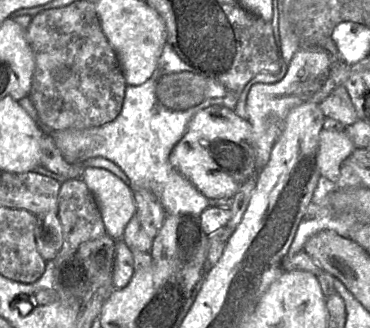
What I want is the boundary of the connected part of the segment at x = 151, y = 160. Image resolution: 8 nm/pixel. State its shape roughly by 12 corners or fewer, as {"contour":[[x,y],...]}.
{"contour":[[166,42],[87,157],[118,165],[167,215],[209,199],[168,157],[197,112],[239,94]]}

